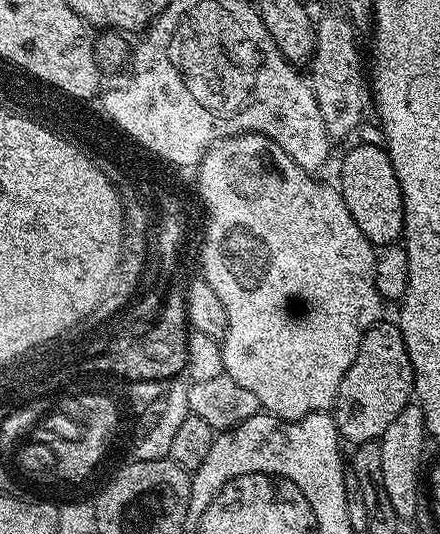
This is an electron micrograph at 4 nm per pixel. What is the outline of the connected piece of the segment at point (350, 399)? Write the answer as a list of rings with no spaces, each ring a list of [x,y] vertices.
[[[381,320],[364,333],[354,364],[342,376],[334,407],[336,430],[345,443],[375,442],[390,428],[390,420],[409,406],[413,398],[412,365],[400,327],[395,321]]]

